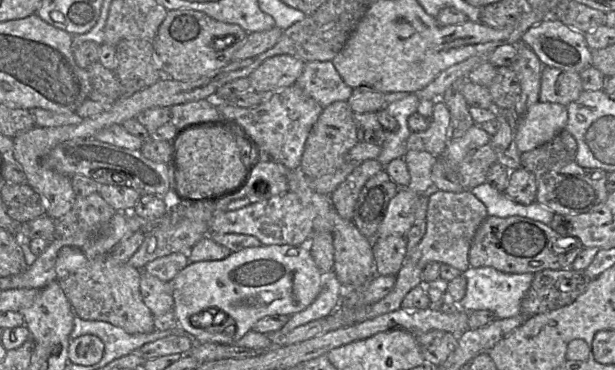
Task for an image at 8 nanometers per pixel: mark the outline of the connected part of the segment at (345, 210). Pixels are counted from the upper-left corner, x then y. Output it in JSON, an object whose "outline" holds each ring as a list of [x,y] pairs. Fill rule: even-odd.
{"outline":[[[377,159],[366,160],[347,176],[330,195],[332,204],[341,218],[352,220],[358,195],[365,183],[379,171],[384,170]]]}

